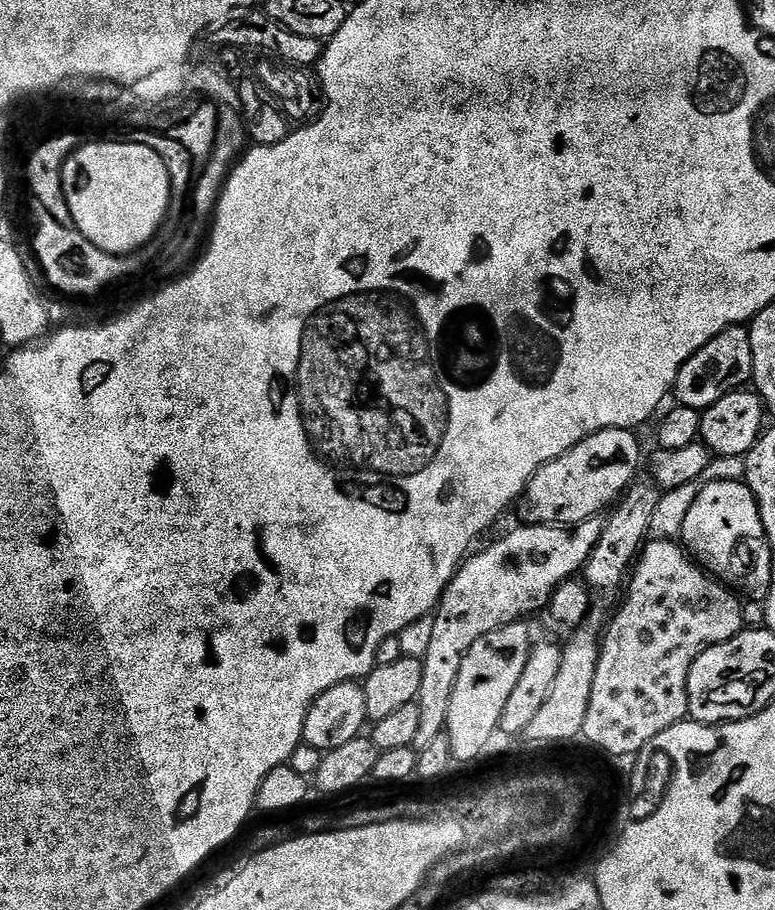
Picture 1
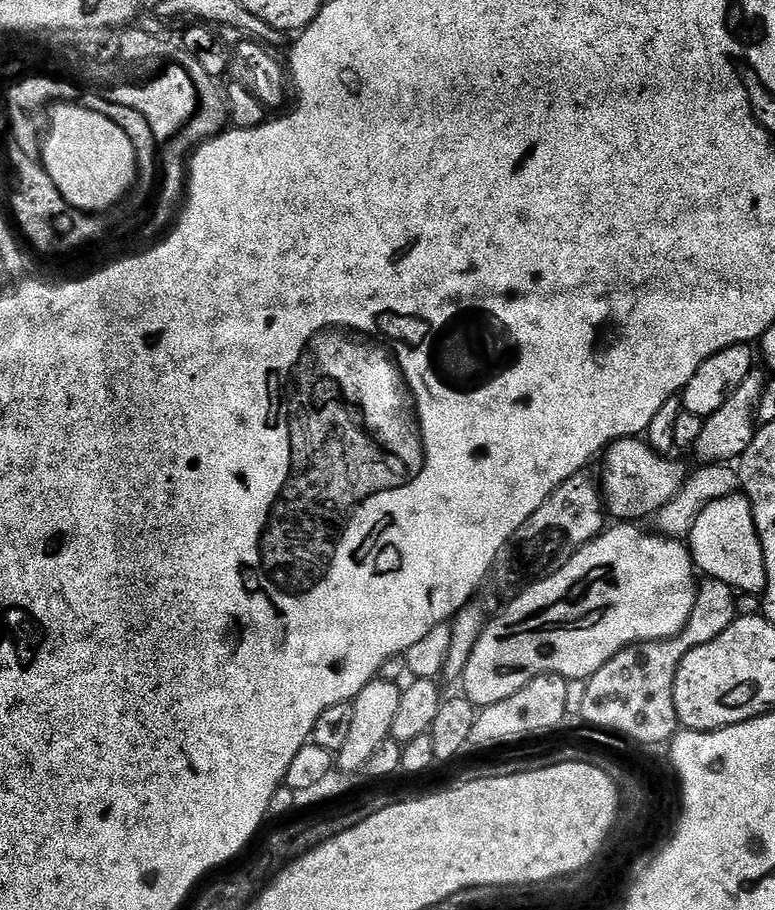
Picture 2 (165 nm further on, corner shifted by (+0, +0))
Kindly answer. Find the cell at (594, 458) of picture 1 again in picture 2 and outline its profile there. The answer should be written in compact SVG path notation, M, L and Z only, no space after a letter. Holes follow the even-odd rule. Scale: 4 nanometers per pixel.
M629 438L626 440L615 440L608 445L602 453L604 465L598 471L598 483L602 489L602 495L606 505L606 512L609 517L620 522L644 522L644 519L655 517L664 506L676 494L689 478L689 469L684 469L673 457L668 454L661 454L654 451L643 439Z

